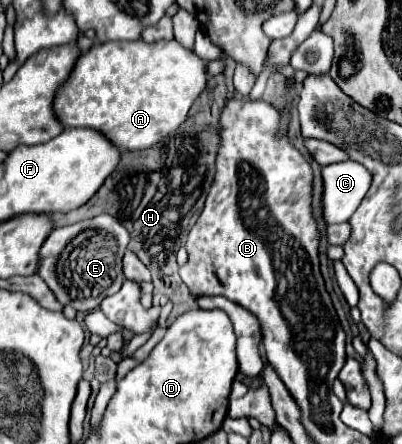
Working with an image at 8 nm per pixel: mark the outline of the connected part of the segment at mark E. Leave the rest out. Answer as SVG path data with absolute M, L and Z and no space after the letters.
M97 215L93 219L59 227L49 235L47 243L43 243L39 275L55 293L59 303L71 305L83 313L93 311L107 295L117 293L119 287L125 283L121 259L129 241L129 231L113 215Z

